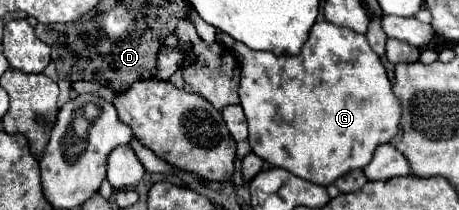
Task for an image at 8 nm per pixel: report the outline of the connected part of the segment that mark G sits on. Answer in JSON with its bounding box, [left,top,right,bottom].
[233,20,401,186]

